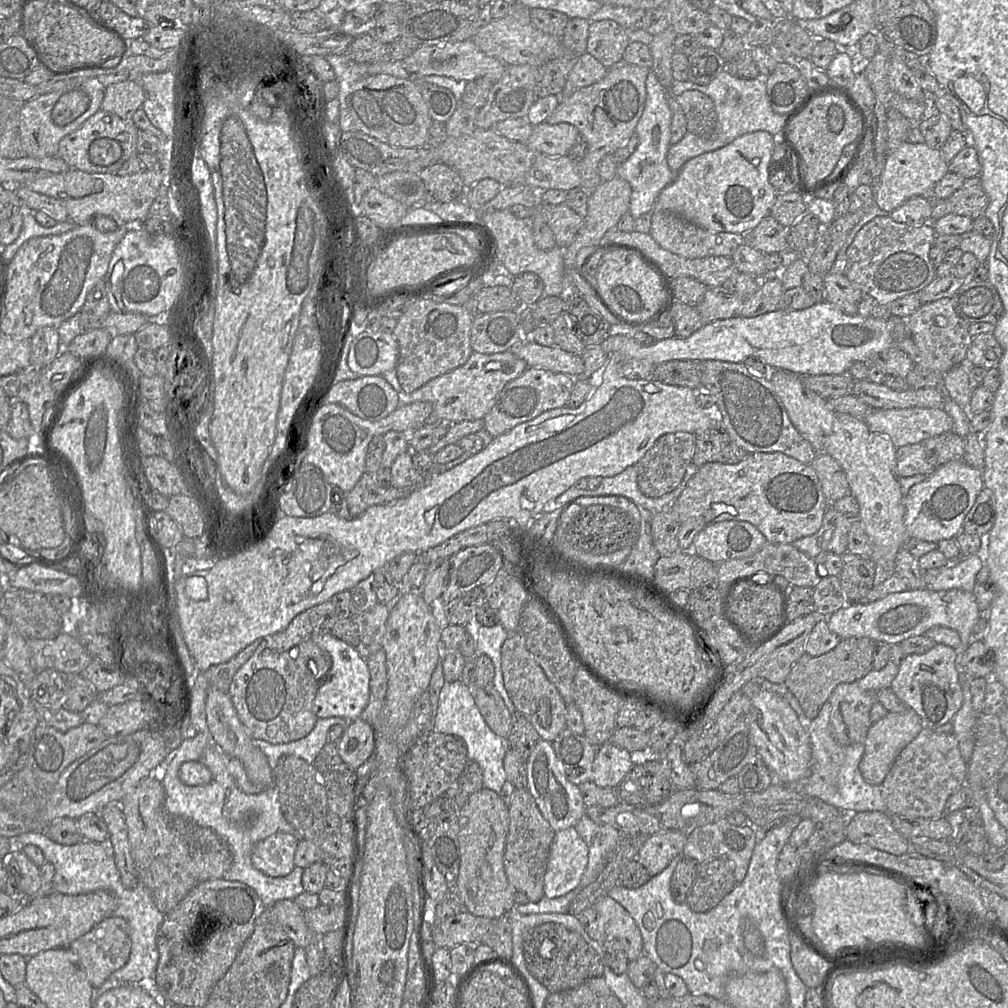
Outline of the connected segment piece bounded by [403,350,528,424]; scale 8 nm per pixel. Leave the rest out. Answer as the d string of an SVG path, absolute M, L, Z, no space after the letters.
M510 350L496 354L473 351L462 366L428 381L411 394L404 395L403 403L430 402L433 410L429 420L445 424L482 419L492 408L503 387L521 376L527 368L526 362Z

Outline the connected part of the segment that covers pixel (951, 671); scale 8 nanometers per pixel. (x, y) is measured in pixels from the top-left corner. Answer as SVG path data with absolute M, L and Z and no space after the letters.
M936 644L923 654L906 655L890 689L921 718L923 727L936 728L952 722L963 701L962 687L955 665L955 649Z

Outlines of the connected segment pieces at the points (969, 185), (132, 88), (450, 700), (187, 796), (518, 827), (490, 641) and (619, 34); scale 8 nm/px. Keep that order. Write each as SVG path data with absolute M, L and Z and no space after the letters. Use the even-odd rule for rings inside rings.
M979 176L966 179L947 201L950 213L964 215L973 220L984 215L989 205L988 196L982 187Z
M126 80L105 87L100 109L122 119L131 119L144 101L145 91L142 86L135 81Z
M460 680L445 682L439 696L438 709L433 725L434 732L448 733L462 739L467 749L467 759L479 764L483 774L483 786L500 793L507 775L503 759L507 749L507 738L495 734L484 721L472 692Z
M199 731L190 732L181 745L168 755L163 767L160 768L160 781L165 790L164 807L171 814L192 818L200 825L209 827L227 841L233 852L234 859L231 868L225 873L223 879L239 881L250 886L258 894L266 908L272 907L280 900L294 900L305 891L302 885L302 875L304 869L295 866L292 872L284 877L267 876L253 866L251 854L253 847L258 842L274 833L289 833L296 837L299 841L303 839L303 835L291 826L283 816L278 799L278 790L274 784L257 794L246 794L238 788L229 771L231 758L234 757L230 757L225 754L215 744L208 745L208 739L203 733ZM195 760L199 760L210 770L212 780L208 784L188 786L180 780L179 769L181 765L184 762Z
M515 789L508 810L509 830L504 851L504 870L510 884L524 892L529 902L536 903L544 896L544 876L555 831L527 789Z
M500 623L492 627L475 626L474 632L476 657L486 655L491 659L494 666L493 687L499 693L512 715L515 713L516 708L504 686L503 672L501 668L501 647L510 634Z
M613 20L591 22L586 53L595 57L604 67L610 68L623 61L629 42L627 30Z

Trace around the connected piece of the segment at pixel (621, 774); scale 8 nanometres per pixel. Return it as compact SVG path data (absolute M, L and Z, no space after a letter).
M605 743L597 747L592 765L592 781L602 788L618 788L642 756Z

